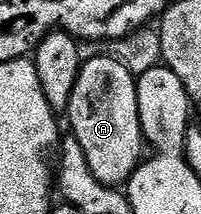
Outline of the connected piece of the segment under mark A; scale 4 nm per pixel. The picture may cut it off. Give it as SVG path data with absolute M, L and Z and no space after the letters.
M102 55L93 58L92 61L82 62L77 83L73 87L73 95L65 110L65 116L71 120L70 132L77 139L77 143L81 143L81 151L85 151L85 159L89 159L89 171L93 171L93 175L97 175L97 179L106 185L119 187L130 181L135 170L144 160L145 138L143 129L139 126L136 80L135 75L112 57Z

